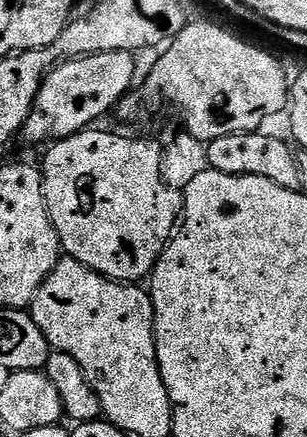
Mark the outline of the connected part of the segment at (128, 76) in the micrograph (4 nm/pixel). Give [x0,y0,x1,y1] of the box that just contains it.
[20,51,135,144]

